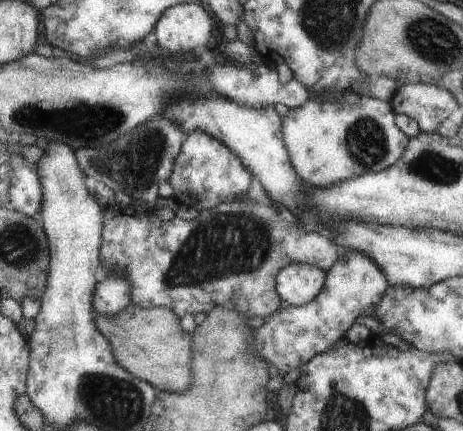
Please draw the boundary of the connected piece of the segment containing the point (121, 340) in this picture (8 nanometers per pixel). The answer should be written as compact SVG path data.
M130 304L114 316L95 313L94 324L110 342L114 359L122 369L134 377L148 382L159 392L182 394L192 382L192 333L181 326L181 319L170 308L141 308Z

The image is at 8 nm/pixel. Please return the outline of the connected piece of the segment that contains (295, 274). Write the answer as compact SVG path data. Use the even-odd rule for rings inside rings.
M292 262L282 268L275 279L275 292L288 306L303 306L318 297L327 272L316 266Z

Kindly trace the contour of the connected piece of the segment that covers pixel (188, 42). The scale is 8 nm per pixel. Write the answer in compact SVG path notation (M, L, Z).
M181 3L172 6L162 14L162 17L154 26L153 31L154 36L156 36L156 46L160 51L167 53L168 56L182 56L183 54L194 52L199 47L204 48L211 37L214 26L213 22L212 16L208 14L208 10L204 10L199 3Z

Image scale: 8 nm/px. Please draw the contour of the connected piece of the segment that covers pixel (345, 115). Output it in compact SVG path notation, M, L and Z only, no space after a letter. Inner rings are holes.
M360 95L358 98L358 103L351 104L349 102L335 102L334 104L322 102L319 100L311 100L302 104L302 106L297 108L290 108L289 113L286 116L282 116L282 140L284 142L284 148L286 148L286 152L288 152L288 160L290 160L290 164L292 168L294 168L294 172L298 174L298 177L301 179L303 183L308 183L313 186L322 186L322 188L326 188L326 186L330 186L330 184L336 184L336 182L341 182L346 178L352 178L352 176L361 176L362 174L381 172L386 168L389 168L400 156L402 156L402 152L406 149L409 137L404 134L396 126L395 124L396 114L390 105L390 102L385 102L368 95Z

